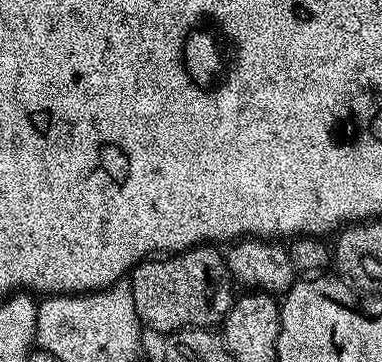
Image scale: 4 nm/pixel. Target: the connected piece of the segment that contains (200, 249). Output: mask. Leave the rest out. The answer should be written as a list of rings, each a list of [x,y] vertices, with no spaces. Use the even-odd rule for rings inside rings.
[[[214,245],[190,247],[169,257],[147,257],[129,272],[128,278],[138,318],[147,328],[161,333],[191,327],[217,328],[236,298],[236,284],[230,277],[226,256]]]

